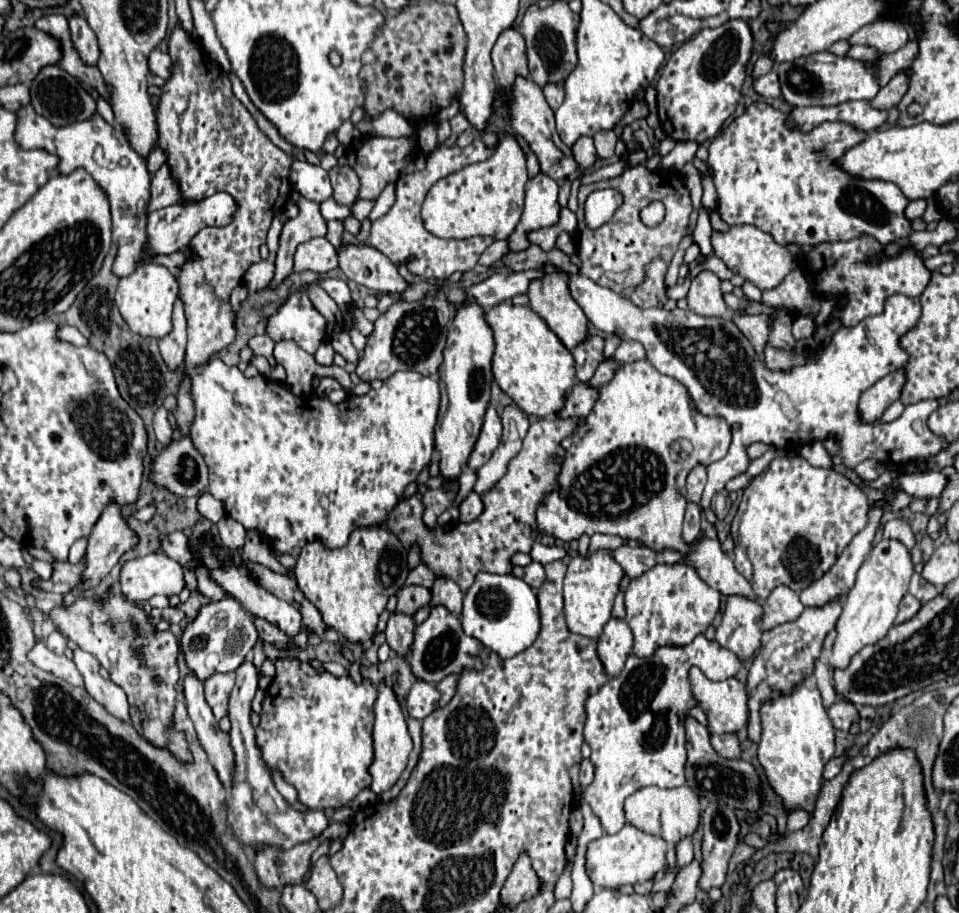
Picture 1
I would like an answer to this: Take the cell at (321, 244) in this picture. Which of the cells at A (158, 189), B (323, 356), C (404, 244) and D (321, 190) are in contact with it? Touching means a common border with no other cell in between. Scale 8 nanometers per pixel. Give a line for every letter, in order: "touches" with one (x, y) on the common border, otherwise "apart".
A: apart
B: apart
C: apart
D: apart

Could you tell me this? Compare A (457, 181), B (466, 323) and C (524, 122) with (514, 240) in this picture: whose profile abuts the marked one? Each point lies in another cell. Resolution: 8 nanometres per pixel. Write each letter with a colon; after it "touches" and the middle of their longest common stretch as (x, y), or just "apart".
A: touches (522, 210)
B: apart
C: touches (550, 177)

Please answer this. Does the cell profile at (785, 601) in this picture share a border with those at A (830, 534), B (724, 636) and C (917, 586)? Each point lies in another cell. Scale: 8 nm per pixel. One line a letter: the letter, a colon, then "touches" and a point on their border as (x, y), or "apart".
A: touches (779, 585)
B: touches (762, 616)
C: apart

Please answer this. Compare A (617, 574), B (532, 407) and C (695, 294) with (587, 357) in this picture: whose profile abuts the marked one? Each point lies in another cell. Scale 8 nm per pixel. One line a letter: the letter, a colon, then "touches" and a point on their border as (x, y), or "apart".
A: apart
B: touches (574, 366)
C: apart

